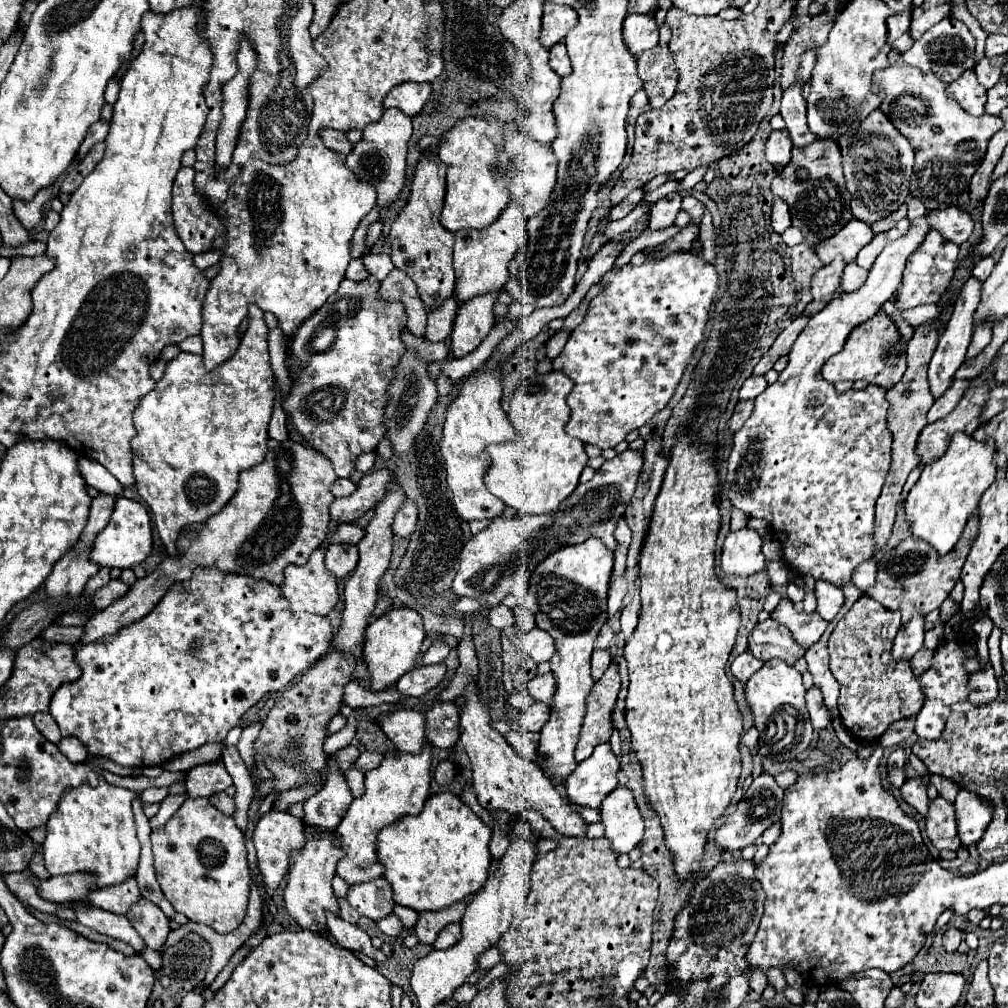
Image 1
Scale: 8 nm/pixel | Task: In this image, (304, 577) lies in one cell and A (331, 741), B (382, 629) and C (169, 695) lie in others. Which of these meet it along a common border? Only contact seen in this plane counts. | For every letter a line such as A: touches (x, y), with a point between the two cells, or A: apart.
A: apart
B: apart
C: touches (293, 611)

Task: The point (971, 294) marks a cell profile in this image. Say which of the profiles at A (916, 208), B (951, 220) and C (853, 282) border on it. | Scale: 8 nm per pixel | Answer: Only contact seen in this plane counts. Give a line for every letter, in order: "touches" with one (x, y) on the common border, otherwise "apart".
A: apart
B: apart
C: apart

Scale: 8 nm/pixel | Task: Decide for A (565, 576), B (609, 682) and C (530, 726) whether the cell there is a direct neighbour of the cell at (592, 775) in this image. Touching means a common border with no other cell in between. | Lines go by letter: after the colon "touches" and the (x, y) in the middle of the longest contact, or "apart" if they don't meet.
A: touches (570, 772)
B: touches (592, 751)
C: apart

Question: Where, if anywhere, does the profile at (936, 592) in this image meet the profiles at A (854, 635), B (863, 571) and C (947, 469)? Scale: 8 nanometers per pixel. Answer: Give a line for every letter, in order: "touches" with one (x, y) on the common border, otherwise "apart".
A: touches (885, 608)
B: touches (875, 575)
C: touches (953, 545)

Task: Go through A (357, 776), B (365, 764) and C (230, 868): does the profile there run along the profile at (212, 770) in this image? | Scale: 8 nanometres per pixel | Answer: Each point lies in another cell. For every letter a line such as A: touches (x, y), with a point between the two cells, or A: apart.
A: apart
B: apart
C: touches (198, 796)

